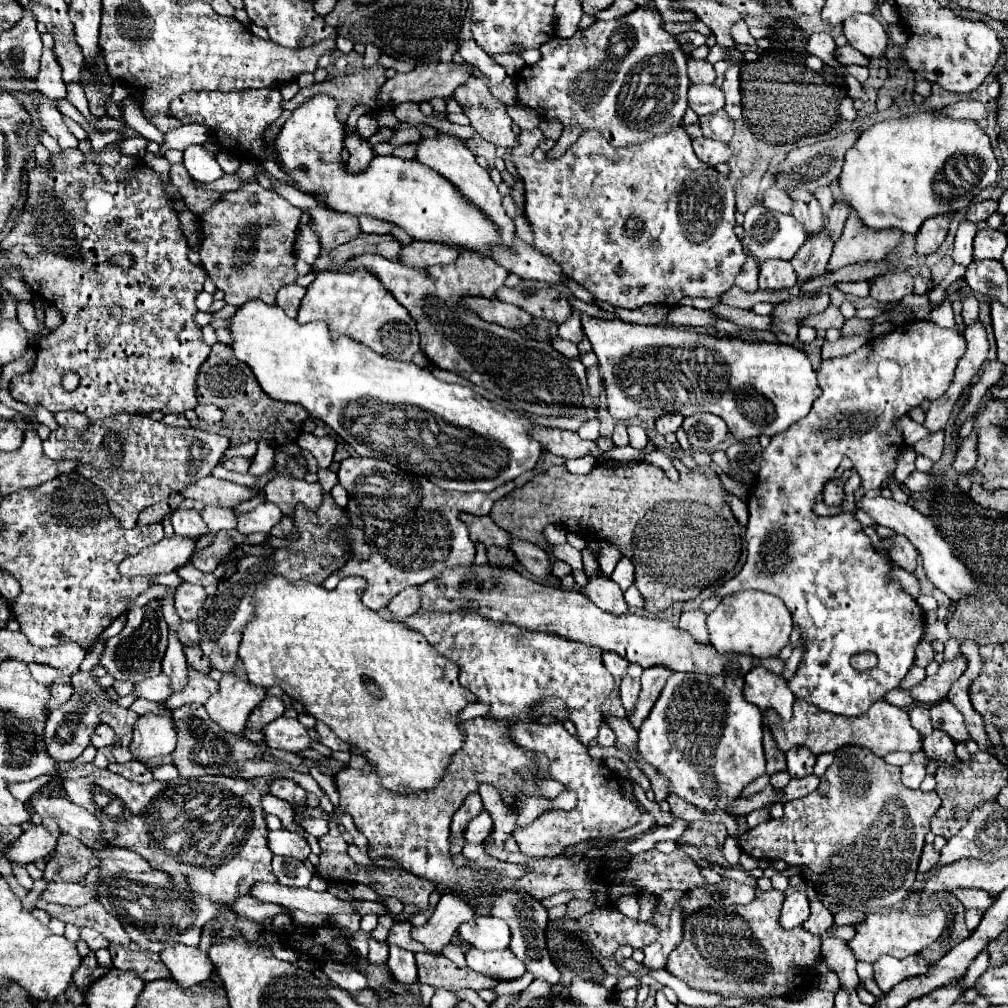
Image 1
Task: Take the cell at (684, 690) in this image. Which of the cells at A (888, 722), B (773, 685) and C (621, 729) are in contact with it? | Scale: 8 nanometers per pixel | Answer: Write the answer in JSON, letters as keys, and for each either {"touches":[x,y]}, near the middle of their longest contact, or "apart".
{"A":{"touches":[762,719]},"B":{"touches":[746,699]},"C":{"touches":[637,739]}}

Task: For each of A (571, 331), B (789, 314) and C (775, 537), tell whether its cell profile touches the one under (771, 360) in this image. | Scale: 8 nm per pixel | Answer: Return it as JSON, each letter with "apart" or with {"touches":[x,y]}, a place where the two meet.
{"A":{"touches":[581,323]},"B":{"touches":[785,343]},"C":{"touches":[809,410]}}

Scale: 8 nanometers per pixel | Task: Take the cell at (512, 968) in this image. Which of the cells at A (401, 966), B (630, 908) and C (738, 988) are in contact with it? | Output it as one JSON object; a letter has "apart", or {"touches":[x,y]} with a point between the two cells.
{"A":"apart","B":"apart","C":"apart"}

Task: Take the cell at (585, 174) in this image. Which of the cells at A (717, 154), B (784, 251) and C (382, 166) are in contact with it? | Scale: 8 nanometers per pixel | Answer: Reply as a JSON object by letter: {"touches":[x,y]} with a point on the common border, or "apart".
{"A":{"touches":[698,157]},"B":{"touches":[743,247]},"C":{"touches":[552,258]}}

